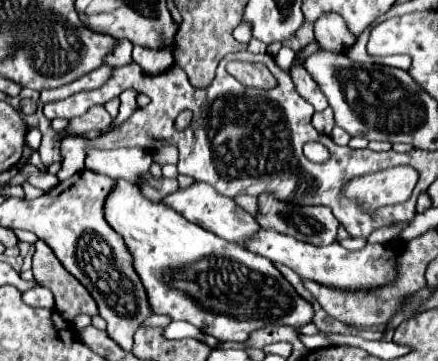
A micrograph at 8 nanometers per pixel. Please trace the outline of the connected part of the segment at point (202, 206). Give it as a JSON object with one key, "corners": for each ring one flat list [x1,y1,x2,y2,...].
{"corners":[[192,183,186,189,178,189,172,195,166,195,162,199,162,203,172,207,172,209,176,209,188,221,204,227,206,231,214,231,218,237,222,237,226,241,232,241,232,243,242,243,244,239,250,239,260,229,258,223,254,221,254,217,248,211,238,207,234,203,234,199,218,195,214,191,214,187,208,185,208,183]]}

